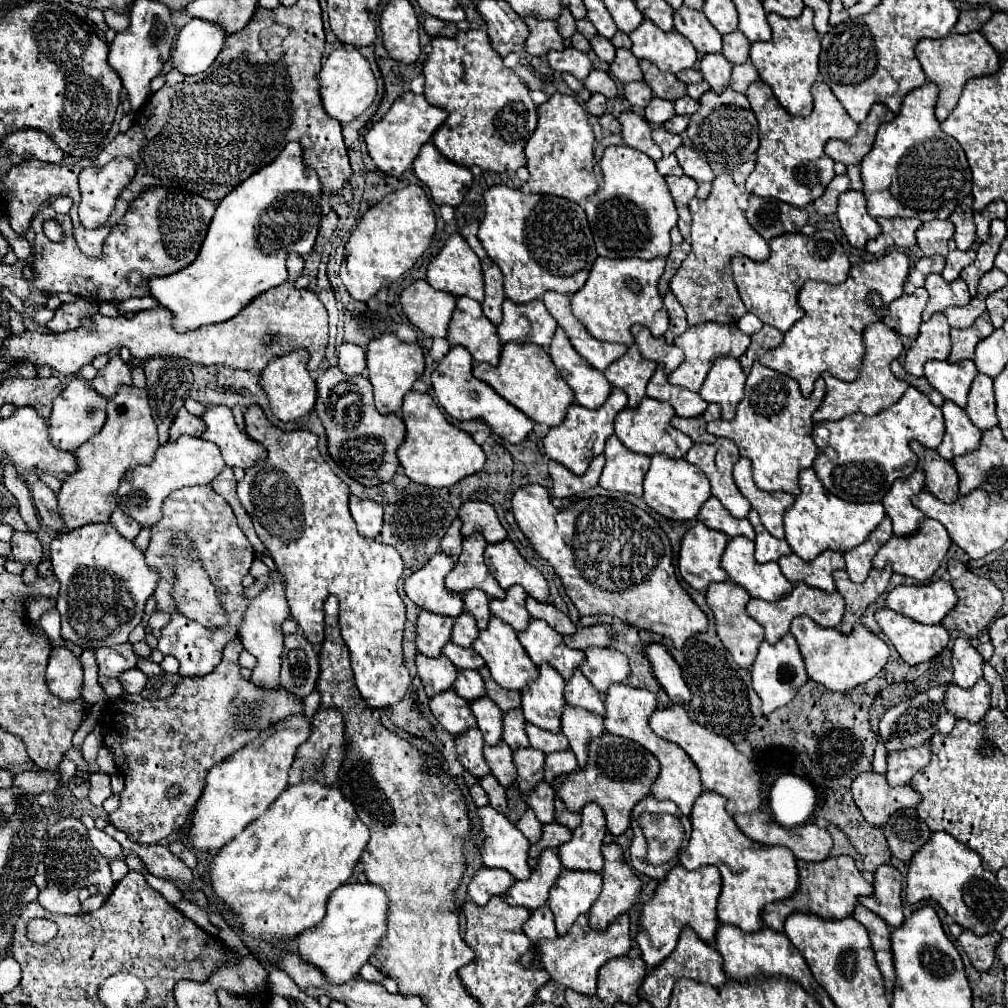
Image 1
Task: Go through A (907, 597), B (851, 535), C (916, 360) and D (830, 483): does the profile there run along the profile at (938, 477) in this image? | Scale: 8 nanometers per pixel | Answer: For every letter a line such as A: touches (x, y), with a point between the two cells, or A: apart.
A: apart
B: apart
C: apart
D: touches (915, 452)

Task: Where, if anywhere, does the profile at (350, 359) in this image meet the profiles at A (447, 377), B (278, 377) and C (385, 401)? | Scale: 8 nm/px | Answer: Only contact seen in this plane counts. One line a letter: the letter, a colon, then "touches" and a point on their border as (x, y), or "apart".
A: apart
B: apart
C: touches (366, 361)

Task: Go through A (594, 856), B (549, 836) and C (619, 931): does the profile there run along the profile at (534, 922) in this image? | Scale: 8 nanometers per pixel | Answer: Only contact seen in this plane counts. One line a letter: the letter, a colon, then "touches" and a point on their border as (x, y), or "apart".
A: apart
B: apart
C: touches (546, 939)

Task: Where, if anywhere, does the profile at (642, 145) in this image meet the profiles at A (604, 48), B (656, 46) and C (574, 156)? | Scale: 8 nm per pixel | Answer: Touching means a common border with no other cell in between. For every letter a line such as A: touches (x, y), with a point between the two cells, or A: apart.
A: apart
B: apart
C: apart

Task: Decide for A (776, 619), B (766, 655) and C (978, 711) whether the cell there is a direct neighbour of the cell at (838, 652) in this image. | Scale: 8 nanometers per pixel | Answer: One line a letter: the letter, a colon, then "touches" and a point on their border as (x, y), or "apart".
A: touches (813, 620)
B: touches (800, 652)
C: apart

